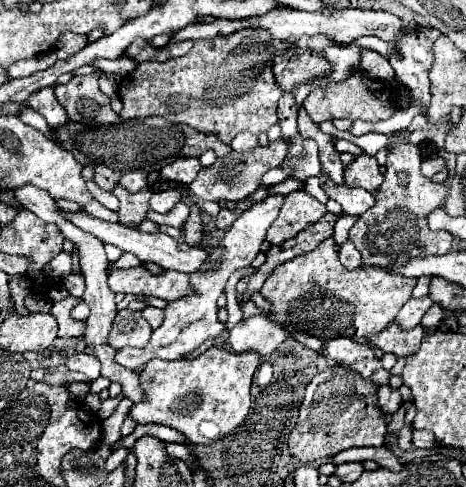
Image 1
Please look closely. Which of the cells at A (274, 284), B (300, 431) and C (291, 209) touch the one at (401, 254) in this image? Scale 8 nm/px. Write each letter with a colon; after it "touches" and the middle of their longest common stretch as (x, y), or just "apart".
A: touches (374, 266)
B: apart
C: apart

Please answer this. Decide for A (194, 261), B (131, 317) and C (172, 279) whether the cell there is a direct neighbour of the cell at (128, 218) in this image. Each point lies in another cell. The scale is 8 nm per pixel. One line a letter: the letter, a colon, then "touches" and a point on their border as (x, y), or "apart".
A: touches (127, 224)
B: apart
C: apart

